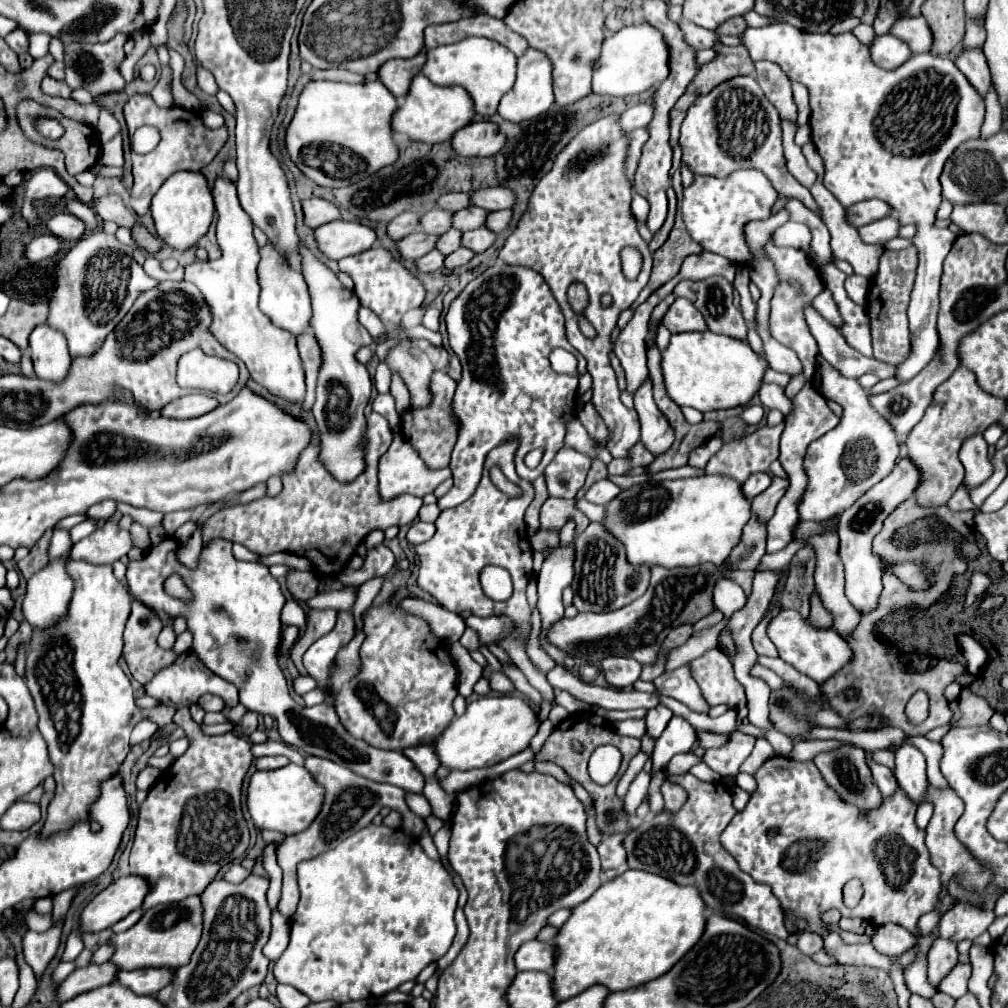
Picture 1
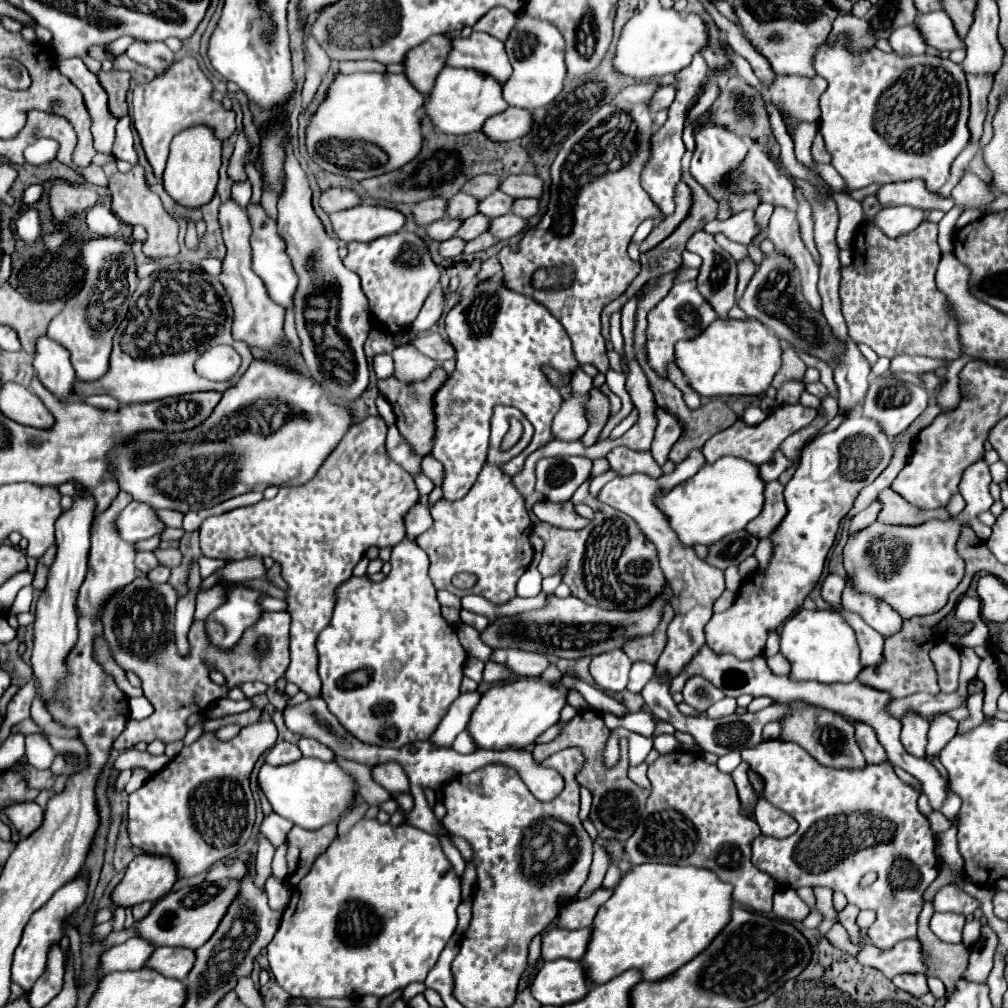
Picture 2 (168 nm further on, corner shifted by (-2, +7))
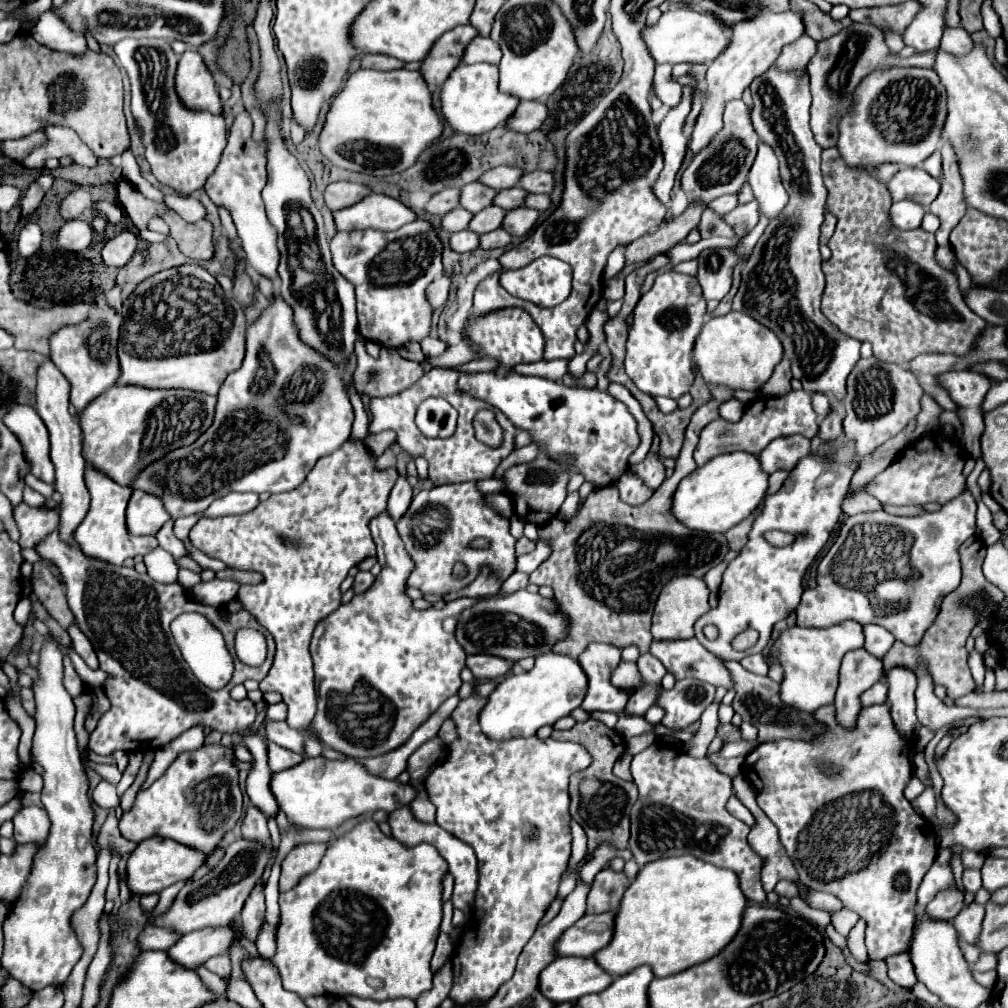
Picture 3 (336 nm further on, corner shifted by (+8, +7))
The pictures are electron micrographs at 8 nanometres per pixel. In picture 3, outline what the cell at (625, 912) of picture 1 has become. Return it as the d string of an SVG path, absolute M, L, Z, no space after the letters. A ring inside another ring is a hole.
M694 856L654 860L630 882L614 916L612 940L594 954L596 964L620 976L648 964L656 978L672 976L714 956L740 926L746 898L732 870L716 868Z

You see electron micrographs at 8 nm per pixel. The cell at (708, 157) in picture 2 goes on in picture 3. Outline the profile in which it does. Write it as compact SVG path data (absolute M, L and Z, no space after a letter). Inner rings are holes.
M762 12L760 16L756 16L756 20L746 20L740 22L732 28L732 38L730 44L726 46L726 50L712 62L712 66L708 68L706 74L706 102L702 106L702 112L694 124L692 130L692 140L690 140L690 152L698 154L700 150L704 150L712 138L720 132L722 124L722 108L728 100L740 98L742 92L746 90L746 86L752 84L754 78L762 76L772 62L776 60L776 56L782 52L782 48L794 40L798 40L804 34L804 24L800 20L800 14L796 12L782 12L782 14L774 14L774 12Z

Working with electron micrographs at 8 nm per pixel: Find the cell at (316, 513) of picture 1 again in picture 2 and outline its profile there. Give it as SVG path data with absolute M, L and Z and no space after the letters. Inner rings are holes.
M368 416L366 420L354 424L336 450L326 458L318 476L314 476L304 486L280 488L276 498L262 500L254 506L236 508L232 512L210 516L200 526L200 548L208 558L218 560L242 560L250 556L270 556L282 568L282 578L288 588L284 592L286 612L290 614L290 666L286 670L286 682L294 682L308 698L320 696L320 676L318 676L318 652L316 638L326 628L336 606L336 590L350 576L354 566L366 554L370 546L392 548L404 538L404 516L410 506L418 502L418 490L412 476L394 464L386 456L386 424L378 416Z

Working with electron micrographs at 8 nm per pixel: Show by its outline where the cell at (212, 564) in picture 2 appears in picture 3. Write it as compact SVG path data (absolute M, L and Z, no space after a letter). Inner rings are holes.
M180 570L180 572L178 572L178 582L180 582L186 590L190 590L194 584L200 582L200 574L196 574L196 572L192 572L192 570Z

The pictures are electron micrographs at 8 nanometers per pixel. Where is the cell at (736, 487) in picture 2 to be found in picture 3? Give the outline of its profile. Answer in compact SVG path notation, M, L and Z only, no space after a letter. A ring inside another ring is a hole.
M748 452L720 454L704 466L698 466L678 484L672 496L670 514L690 530L726 532L752 514L762 502L766 488L768 474L760 470L758 456L750 456Z

